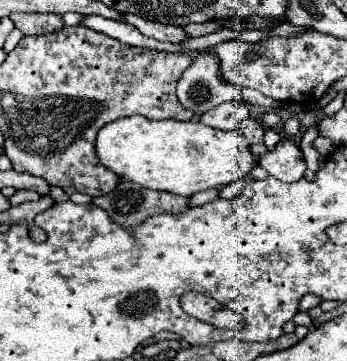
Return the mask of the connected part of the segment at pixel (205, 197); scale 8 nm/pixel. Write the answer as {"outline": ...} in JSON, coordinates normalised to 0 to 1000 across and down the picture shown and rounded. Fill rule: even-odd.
{"outline":[[[617,518],[617,524],[594,524],[594,529],[576,529],[576,535],[559,535],[553,546],[548,546],[548,568],[559,573],[559,568],[582,568],[582,562],[605,562],[605,557],[617,557],[628,546],[628,524]]]}

